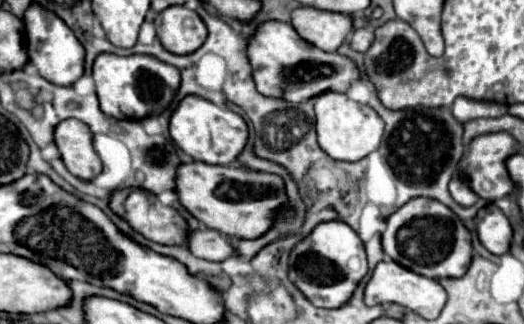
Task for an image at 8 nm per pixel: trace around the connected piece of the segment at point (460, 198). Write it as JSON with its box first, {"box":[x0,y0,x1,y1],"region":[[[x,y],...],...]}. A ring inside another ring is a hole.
{"box":[450,178,478,206],"region":[[[452,178],[452,182],[450,182],[450,194],[452,194],[452,198],[460,206],[472,206],[478,200],[478,196],[460,178]]]}

